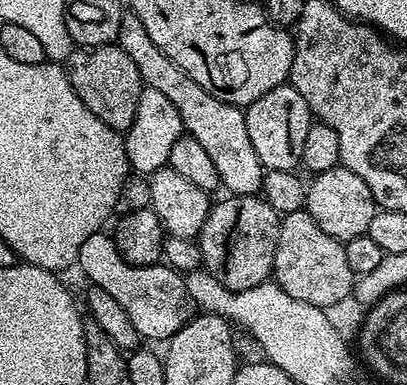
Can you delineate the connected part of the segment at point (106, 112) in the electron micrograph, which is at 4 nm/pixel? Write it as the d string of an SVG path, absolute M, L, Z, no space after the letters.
M117 45L75 49L68 60L68 74L72 89L112 130L125 133L136 117L136 105L140 105L140 93L144 86L132 57Z

